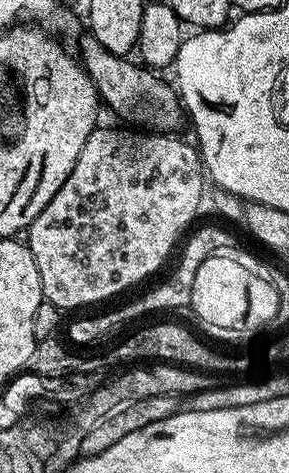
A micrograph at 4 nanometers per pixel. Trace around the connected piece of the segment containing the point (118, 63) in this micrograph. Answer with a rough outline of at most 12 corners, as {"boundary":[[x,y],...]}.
{"boundary":[[92,34],[79,58],[105,108],[160,133],[186,112],[155,70],[105,49]]}

